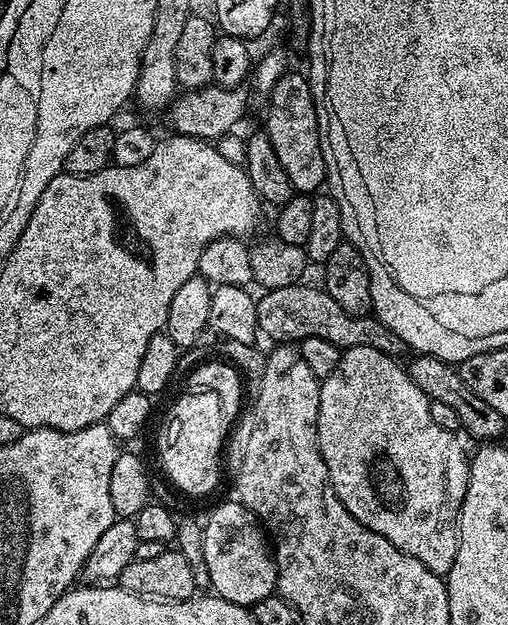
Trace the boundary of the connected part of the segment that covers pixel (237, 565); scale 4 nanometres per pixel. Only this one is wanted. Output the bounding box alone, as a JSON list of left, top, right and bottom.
[203,501,276,609]

